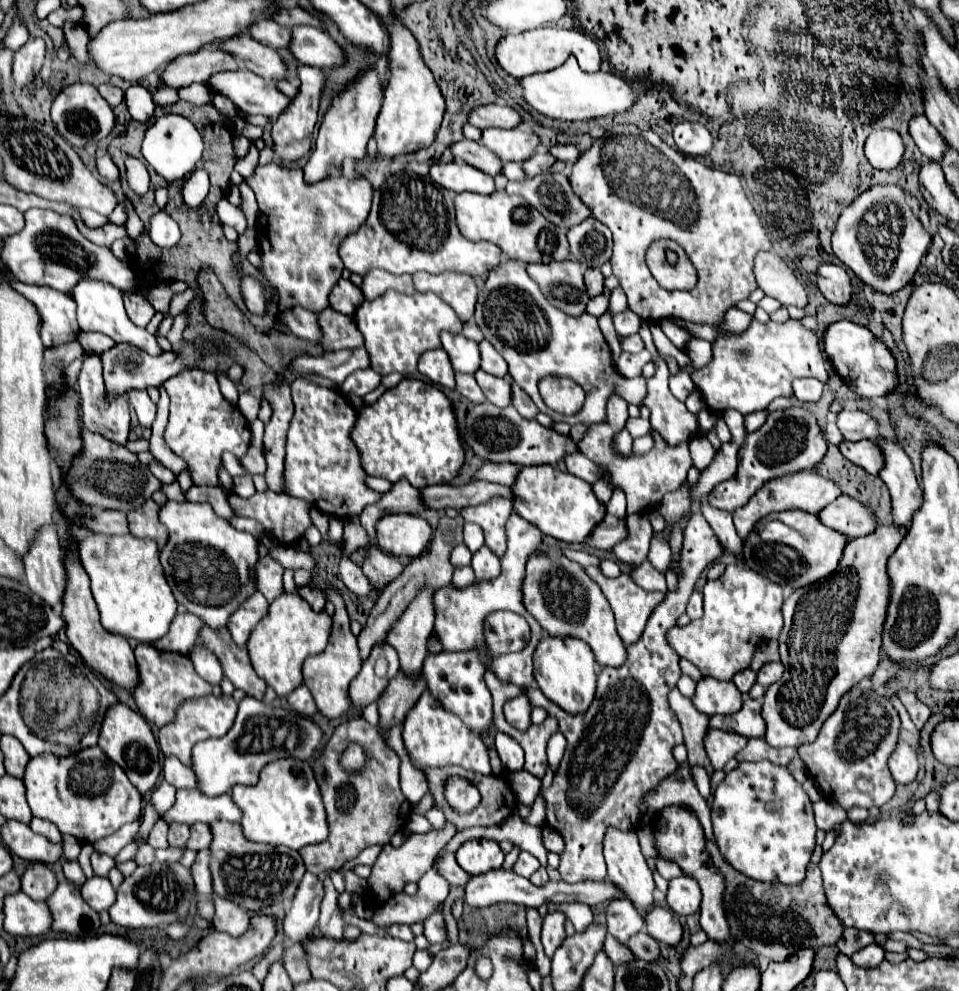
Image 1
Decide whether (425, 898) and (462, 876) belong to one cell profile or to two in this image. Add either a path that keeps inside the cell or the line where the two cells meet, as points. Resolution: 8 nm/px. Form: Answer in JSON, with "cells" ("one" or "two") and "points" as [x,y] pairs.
{"cells":"two","points":[[432,869],[436,869],[436,871],[441,876],[443,876],[443,878],[445,878],[447,882],[450,882],[451,884]]}

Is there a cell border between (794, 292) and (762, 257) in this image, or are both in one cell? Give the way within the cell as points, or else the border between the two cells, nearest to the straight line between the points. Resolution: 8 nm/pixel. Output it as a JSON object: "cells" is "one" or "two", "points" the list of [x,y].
{"cells":"one","points":[[779,272]]}

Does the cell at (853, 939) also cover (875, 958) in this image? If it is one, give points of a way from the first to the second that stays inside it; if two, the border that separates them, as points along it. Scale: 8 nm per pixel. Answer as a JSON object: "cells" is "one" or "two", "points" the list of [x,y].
{"cells":"two","points":[[849,957],[851,956],[851,954],[854,954],[855,952],[861,950],[861,948],[865,948],[865,946],[869,946],[869,944],[874,943]]}

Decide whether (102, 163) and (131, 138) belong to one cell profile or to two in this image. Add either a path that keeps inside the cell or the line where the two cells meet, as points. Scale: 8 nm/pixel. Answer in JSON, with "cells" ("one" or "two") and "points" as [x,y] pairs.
{"cells":"two","points":[[107,151],[111,155],[113,162],[117,165],[117,168],[120,170],[120,180]]}

